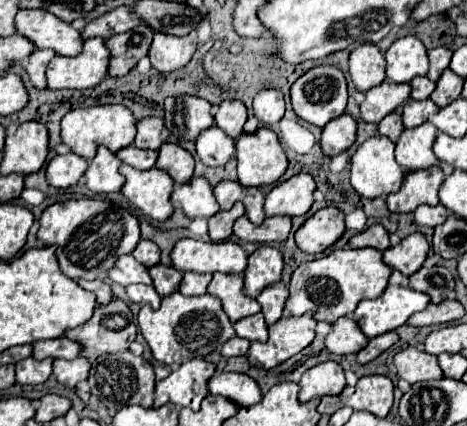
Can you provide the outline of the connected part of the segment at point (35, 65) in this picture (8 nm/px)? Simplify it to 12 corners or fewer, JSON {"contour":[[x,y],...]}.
{"contour":[[34,50],[28,74],[36,88],[46,88],[52,50]]}

